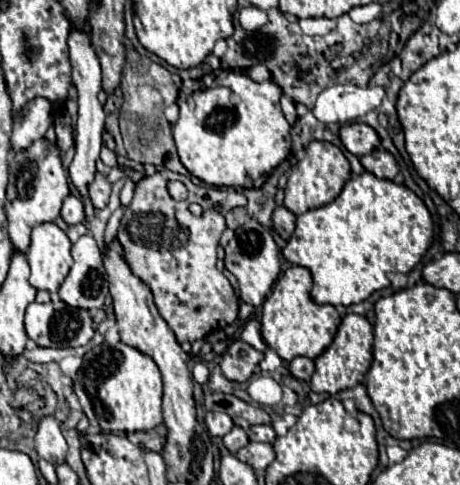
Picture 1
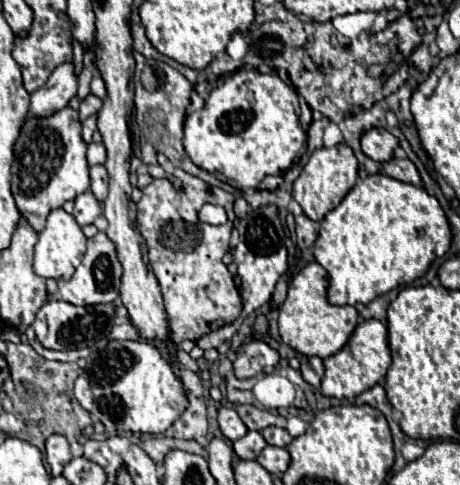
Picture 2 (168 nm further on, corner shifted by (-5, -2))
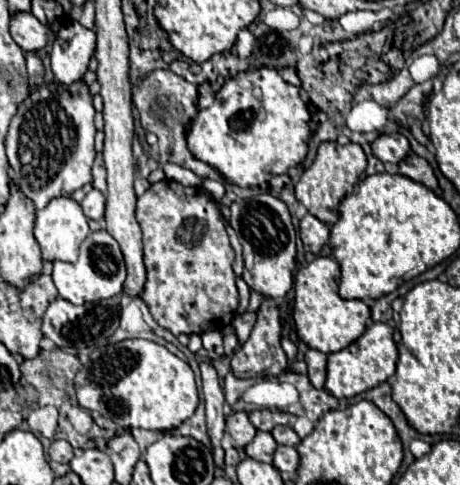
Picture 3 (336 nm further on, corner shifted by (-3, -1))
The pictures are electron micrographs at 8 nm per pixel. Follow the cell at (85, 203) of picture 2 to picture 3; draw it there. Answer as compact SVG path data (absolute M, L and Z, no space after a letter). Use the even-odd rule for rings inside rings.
M91 190L83 200L81 200L81 206L83 206L83 212L87 218L93 218L93 220L101 220L103 214L105 214L105 196L99 192L99 190Z

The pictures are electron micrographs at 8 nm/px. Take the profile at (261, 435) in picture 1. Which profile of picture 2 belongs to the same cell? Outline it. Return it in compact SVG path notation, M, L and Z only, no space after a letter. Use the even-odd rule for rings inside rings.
M265 427L263 431L261 431L261 435L263 435L263 439L269 443L269 445L275 445L275 447L287 447L289 443L291 443L291 435L285 431L285 429L281 429L281 427Z

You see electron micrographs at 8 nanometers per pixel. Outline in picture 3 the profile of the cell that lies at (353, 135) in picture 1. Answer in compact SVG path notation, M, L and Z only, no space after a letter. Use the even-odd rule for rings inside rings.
M381 134L375 142L373 142L373 154L381 160L381 162L391 162L391 164L399 164L403 158L407 158L411 152L409 140L403 134Z

